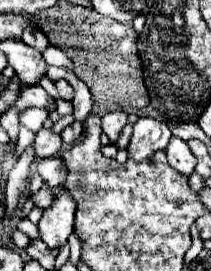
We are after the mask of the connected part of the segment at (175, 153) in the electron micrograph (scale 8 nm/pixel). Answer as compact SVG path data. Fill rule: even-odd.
M173 136L165 152L167 152L169 164L171 164L177 172L181 172L181 174L185 174L185 176L189 176L189 174L193 172L193 168L195 168L195 156L191 154L191 150L189 150L189 146L187 146L185 140Z

